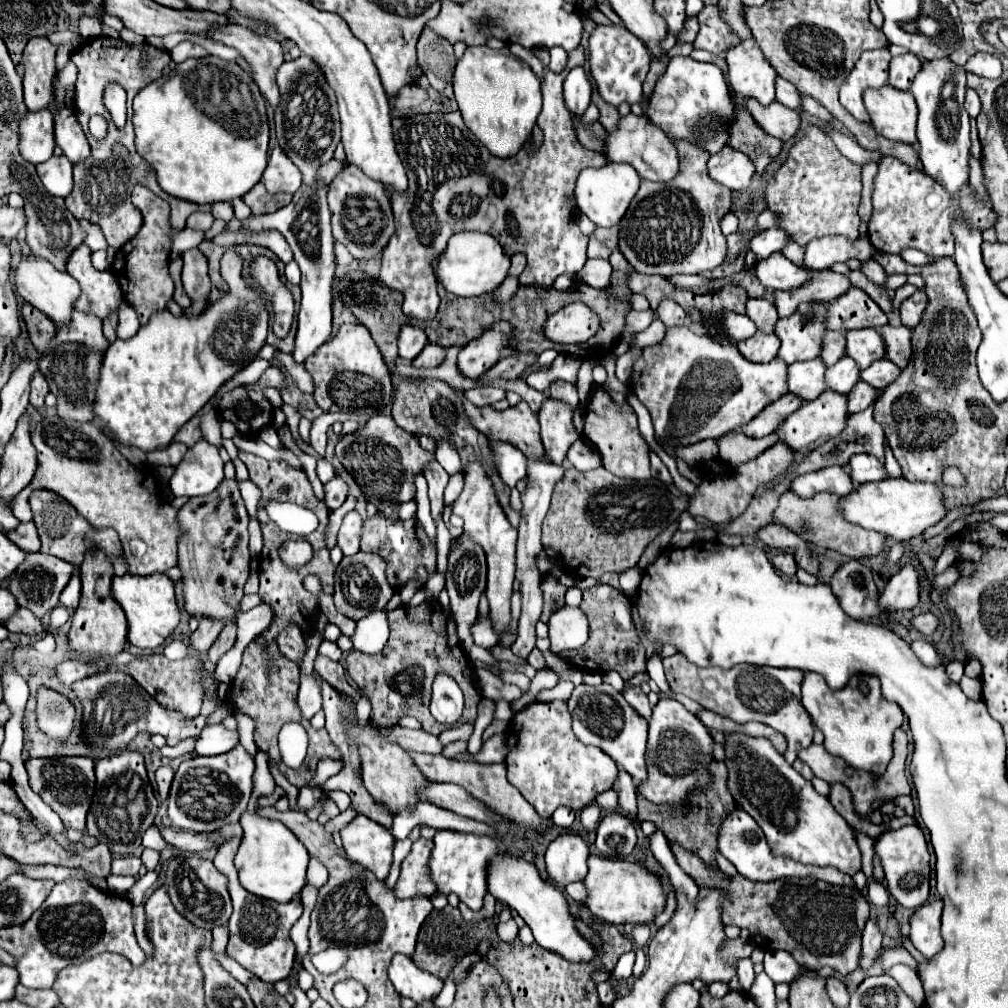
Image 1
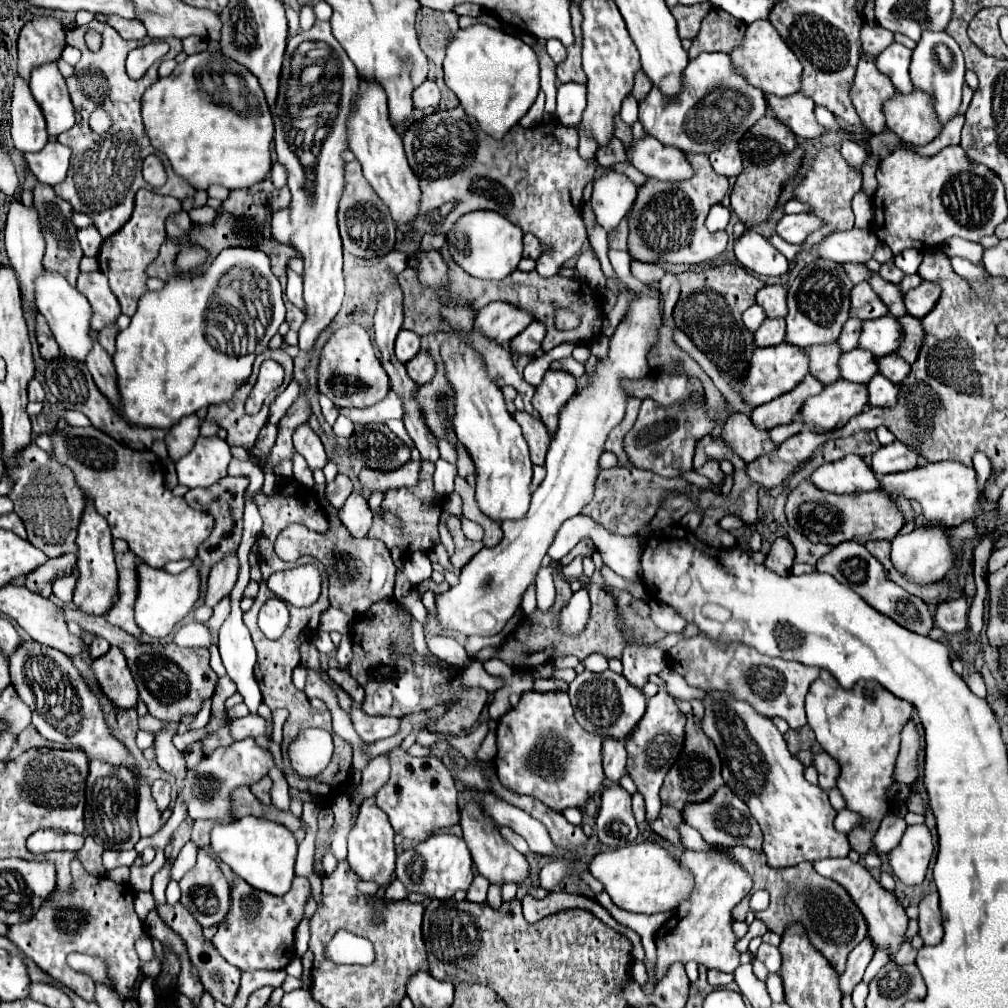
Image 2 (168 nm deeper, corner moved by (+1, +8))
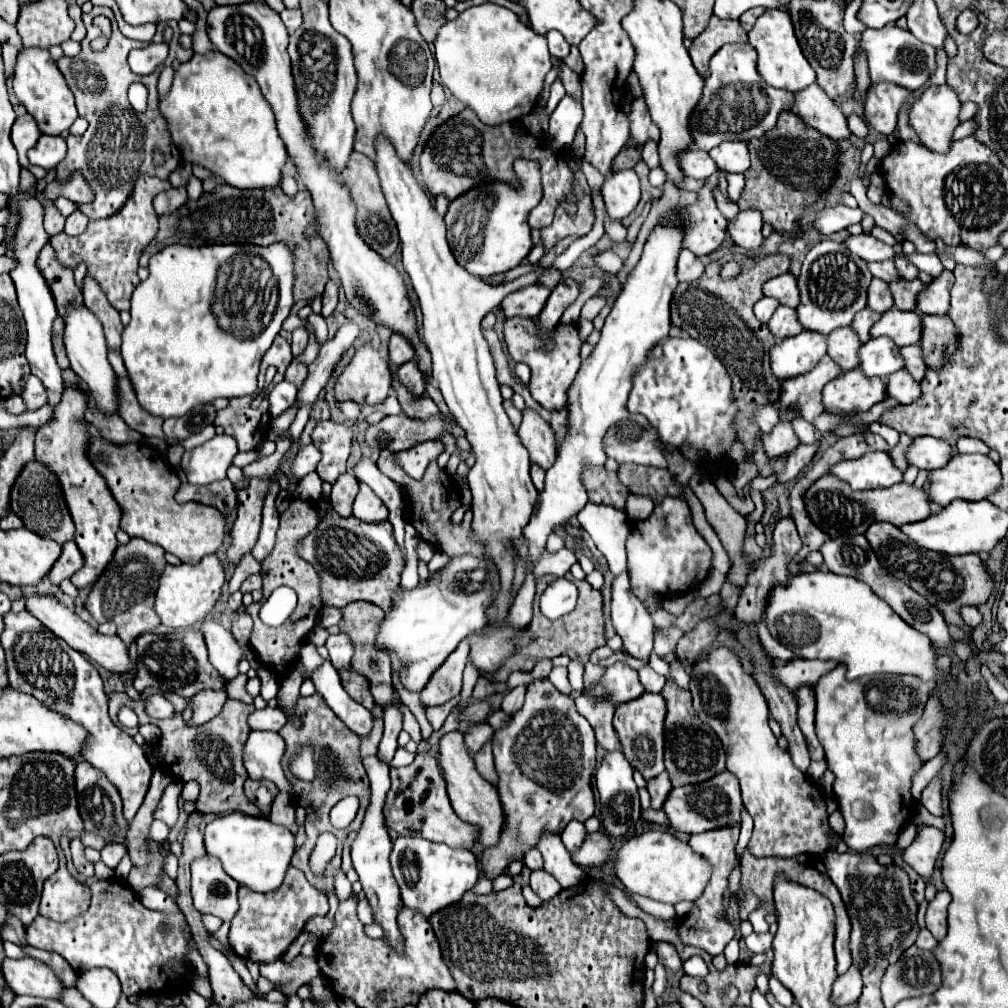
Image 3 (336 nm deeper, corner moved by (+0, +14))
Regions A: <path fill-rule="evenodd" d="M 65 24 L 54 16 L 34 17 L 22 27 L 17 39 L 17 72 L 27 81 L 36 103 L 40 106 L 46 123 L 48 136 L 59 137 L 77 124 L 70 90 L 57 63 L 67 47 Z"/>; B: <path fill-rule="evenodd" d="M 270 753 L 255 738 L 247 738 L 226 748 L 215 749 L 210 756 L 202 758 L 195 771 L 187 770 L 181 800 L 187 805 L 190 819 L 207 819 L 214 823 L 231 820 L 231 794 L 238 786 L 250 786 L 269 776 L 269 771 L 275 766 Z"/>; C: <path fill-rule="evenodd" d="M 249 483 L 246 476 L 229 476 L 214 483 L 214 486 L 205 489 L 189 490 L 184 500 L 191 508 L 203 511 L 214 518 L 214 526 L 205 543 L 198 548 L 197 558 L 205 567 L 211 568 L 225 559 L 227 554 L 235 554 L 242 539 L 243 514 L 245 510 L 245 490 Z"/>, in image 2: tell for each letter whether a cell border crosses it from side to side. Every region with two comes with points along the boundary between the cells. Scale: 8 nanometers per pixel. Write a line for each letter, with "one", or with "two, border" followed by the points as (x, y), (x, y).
A: two, border (55, 62), (45, 62), (36, 66), (30, 72), (28, 81)
B: one
C: one

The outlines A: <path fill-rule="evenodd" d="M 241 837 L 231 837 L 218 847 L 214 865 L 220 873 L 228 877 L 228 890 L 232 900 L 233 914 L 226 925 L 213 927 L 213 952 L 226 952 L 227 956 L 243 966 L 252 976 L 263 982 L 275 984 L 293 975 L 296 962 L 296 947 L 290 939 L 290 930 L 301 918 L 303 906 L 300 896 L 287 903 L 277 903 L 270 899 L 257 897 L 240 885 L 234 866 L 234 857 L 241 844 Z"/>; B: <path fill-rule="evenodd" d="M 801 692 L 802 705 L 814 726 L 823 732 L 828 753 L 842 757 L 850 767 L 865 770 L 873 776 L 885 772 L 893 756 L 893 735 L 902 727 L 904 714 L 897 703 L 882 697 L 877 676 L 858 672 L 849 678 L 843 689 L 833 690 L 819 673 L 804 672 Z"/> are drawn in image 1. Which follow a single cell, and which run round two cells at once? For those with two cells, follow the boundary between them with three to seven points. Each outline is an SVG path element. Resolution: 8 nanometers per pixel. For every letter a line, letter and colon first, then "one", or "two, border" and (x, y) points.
A: two, border (226, 923), (229, 932), (226, 951)
B: one

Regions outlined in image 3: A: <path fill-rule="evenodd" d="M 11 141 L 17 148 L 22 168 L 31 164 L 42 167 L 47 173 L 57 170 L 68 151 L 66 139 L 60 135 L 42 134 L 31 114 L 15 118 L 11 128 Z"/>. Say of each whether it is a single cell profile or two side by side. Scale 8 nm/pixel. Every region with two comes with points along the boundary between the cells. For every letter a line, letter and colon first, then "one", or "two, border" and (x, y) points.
A: two, border (41, 133), (34, 145), (26, 152), (27, 160), (30, 163)

